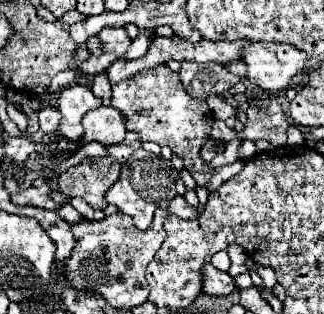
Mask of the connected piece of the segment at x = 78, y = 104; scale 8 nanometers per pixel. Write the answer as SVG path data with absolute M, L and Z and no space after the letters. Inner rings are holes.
M67 86L61 94L59 94L59 110L63 114L61 120L61 134L73 142L77 142L83 136L83 124L81 118L83 114L87 114L89 110L99 108L103 102L91 92L89 86Z

